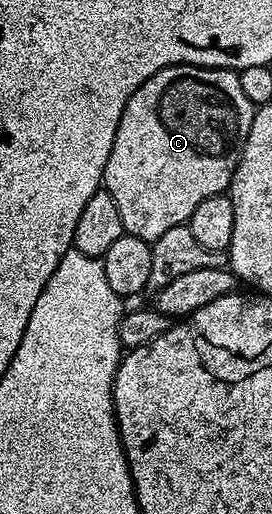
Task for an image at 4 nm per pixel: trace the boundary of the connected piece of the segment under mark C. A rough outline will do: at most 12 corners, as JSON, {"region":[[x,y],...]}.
{"region":[[179,63],[126,101],[102,184],[157,239],[225,194],[256,107]]}

